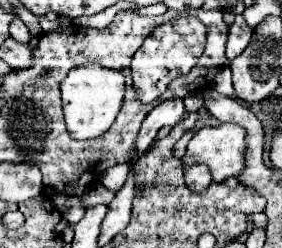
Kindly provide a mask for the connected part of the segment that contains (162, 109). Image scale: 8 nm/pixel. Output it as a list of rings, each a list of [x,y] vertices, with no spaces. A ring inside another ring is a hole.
[[[169,99],[169,101],[163,101],[159,103],[143,121],[141,129],[139,129],[139,135],[137,135],[137,141],[135,141],[135,151],[133,155],[129,157],[129,163],[133,159],[137,159],[139,155],[143,155],[155,141],[155,135],[161,127],[165,125],[177,125],[177,121],[185,115],[185,107],[183,107],[183,101],[181,99]]]

